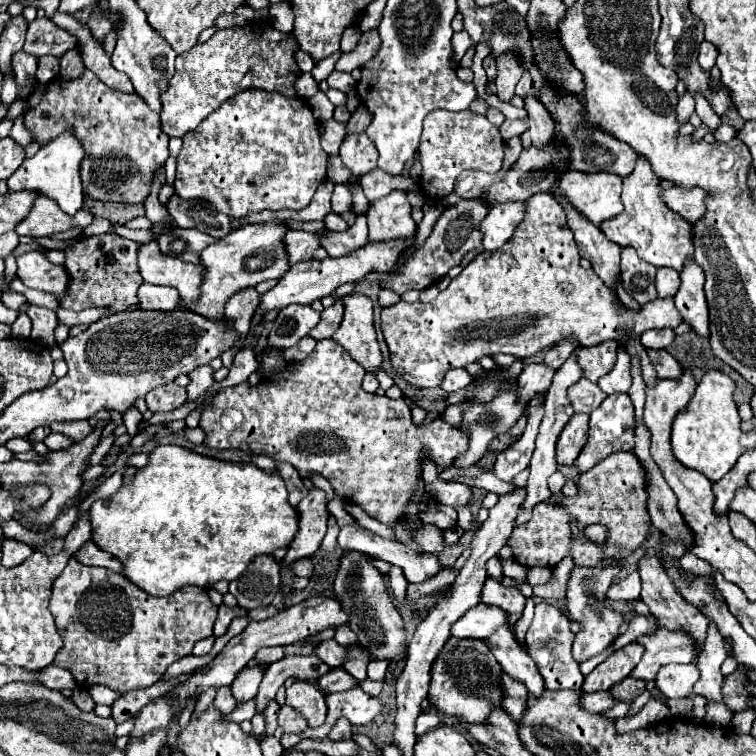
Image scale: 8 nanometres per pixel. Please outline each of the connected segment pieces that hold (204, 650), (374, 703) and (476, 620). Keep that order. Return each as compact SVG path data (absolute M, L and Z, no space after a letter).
M210 636L205 638L204 640L200 640L197 642L192 650L192 654L196 656L205 656L207 655L213 648L215 641L215 636Z
M362 688L358 690L348 690L348 692L334 692L326 696L326 704L328 704L328 718L324 722L324 726L316 728L316 730L304 730L300 734L284 734L282 736L282 746L290 748L294 744L298 744L304 738L312 738L312 740L324 740L328 738L332 726L336 726L338 718L346 718L350 720L352 726L366 726L370 724L378 714L384 712L384 706L380 704L378 698L366 694Z
M480 602L472 610L468 610L458 622L454 622L450 632L458 638L488 638L502 626L506 626L516 638L516 626L510 624L510 614L500 610L498 606L488 606Z

